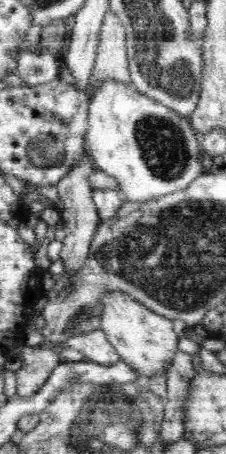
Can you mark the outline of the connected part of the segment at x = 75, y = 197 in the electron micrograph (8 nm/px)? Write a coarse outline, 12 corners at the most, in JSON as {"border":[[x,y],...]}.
{"border":[[88,154],[59,180],[60,258],[81,269],[99,225]]}

